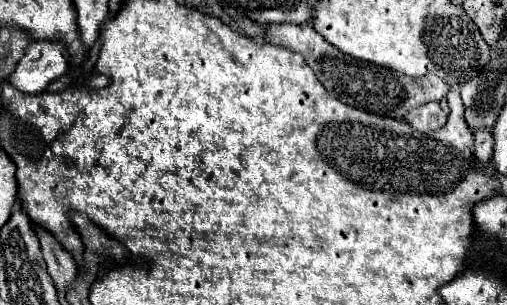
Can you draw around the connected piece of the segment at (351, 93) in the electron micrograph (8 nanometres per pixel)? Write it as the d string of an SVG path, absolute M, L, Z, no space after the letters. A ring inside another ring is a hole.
M272 24L272 30L268 30L268 40L272 44L280 44L292 52L302 54L306 64L314 70L316 78L324 84L324 88L330 94L334 94L340 102L360 108L360 110L366 110L370 114L390 116L390 118L400 120L412 108L418 108L432 100L442 100L448 92L446 82L442 78L436 78L434 74L426 74L422 78L410 78L402 72L346 56L340 50L336 50L332 44L328 44L320 34L316 34L310 24L304 24L304 26Z

